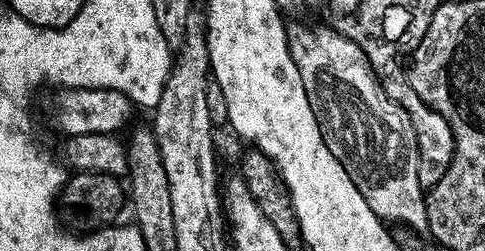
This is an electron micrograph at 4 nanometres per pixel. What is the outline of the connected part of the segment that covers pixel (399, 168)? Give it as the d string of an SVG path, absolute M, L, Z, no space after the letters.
M309 25L288 26L289 50L295 67L299 67L299 79L303 79L303 91L307 91L307 103L315 111L319 131L335 159L343 163L347 175L359 187L363 199L375 211L375 215L386 223L398 221L401 227L413 231L425 231L429 228L425 210L426 194L419 183L419 151L415 127L401 101L393 101L383 91L381 82L373 73L367 55L351 39L342 33L336 33L331 27L313 30Z

